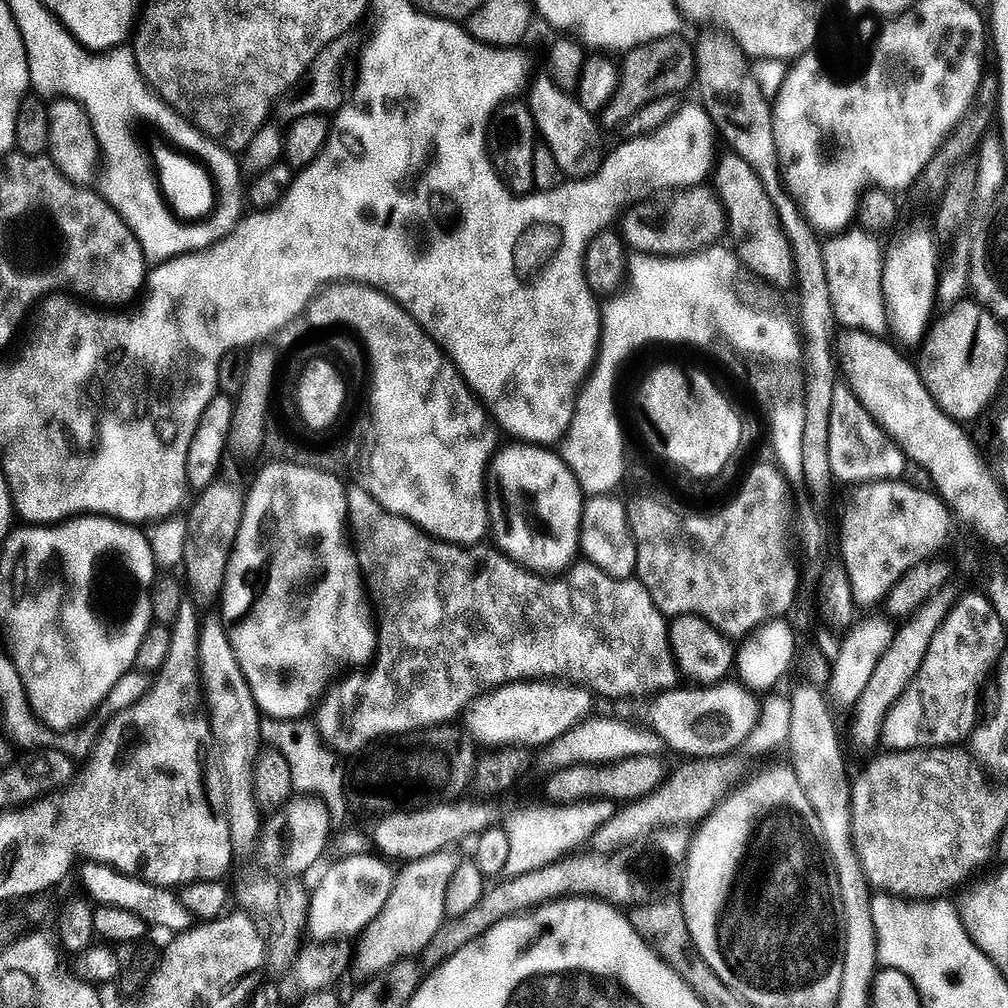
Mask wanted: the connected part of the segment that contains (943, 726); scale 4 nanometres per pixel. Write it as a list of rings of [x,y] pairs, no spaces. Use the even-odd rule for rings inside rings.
[[[964,594],[953,603],[938,634],[931,640],[930,650],[914,682],[887,715],[881,736],[887,749],[915,751],[929,747],[960,746],[975,730],[980,720],[980,691],[988,678],[991,679],[1002,653],[1000,636],[992,632],[993,609],[984,608],[986,599],[987,595],[980,600],[969,600]],[[968,624],[972,624],[972,632],[968,632]],[[948,662],[956,668],[962,666],[964,678],[958,678],[954,668],[948,672]]]

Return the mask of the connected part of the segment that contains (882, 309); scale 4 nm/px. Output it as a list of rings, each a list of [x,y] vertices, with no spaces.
[[[850,228],[825,243],[824,257],[837,323],[843,329],[860,330],[859,333],[882,338],[890,329],[882,286],[884,246],[877,240],[873,233],[861,228]]]

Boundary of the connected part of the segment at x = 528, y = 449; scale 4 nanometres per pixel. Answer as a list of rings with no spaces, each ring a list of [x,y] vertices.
[[[523,442],[513,443],[513,448],[501,447],[492,457],[490,480],[500,484],[504,495],[504,516],[508,525],[494,540],[495,547],[510,557],[516,564],[527,568],[529,572],[541,574],[560,574],[569,569],[580,552],[580,527],[584,521],[585,493],[576,476],[555,451],[544,446],[529,446]]]

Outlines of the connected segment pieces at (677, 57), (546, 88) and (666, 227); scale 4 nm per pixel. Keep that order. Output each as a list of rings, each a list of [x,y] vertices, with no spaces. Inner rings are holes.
[[[679,35],[668,36],[663,40],[644,44],[623,57],[624,65],[621,63],[618,68],[620,81],[617,83],[616,93],[612,95],[602,113],[605,129],[619,129],[650,103],[667,96],[683,94],[688,87],[693,87],[696,79],[696,53],[693,45],[688,45],[682,39]]]
[[[543,74],[533,82],[532,93],[526,96],[526,103],[532,109],[532,123],[539,139],[552,151],[554,158],[558,158],[558,166],[562,166],[565,177],[587,178],[599,172],[602,163],[601,125],[571,91],[557,85],[550,75]]]
[[[697,186],[687,190],[668,190],[653,196],[656,196],[653,200],[640,201],[634,221],[622,227],[622,239],[633,253],[646,256],[687,256],[719,245],[723,241],[720,239],[726,236],[724,204],[711,187]]]

